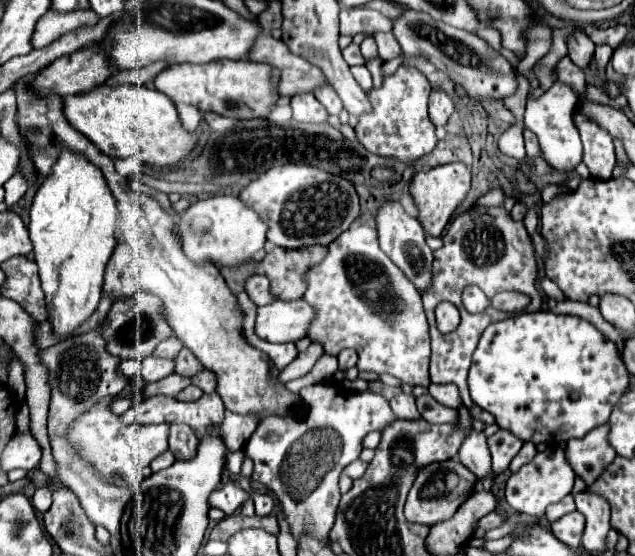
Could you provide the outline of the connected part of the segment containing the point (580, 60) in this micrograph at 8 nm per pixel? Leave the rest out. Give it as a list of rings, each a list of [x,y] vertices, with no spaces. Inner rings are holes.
[[[573,32],[567,36],[567,48],[569,48],[569,58],[579,66],[579,68],[587,68],[595,44],[589,40],[589,36],[585,36],[583,32]]]

